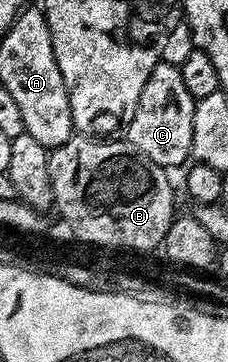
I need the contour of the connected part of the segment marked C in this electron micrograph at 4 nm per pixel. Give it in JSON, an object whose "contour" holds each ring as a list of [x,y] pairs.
{"contour":[[[158,60],[151,76],[147,78],[147,84],[143,86],[143,95],[139,95],[135,119],[131,119],[127,127],[129,144],[143,155],[147,155],[151,163],[159,163],[166,167],[181,164],[184,166],[190,160],[193,151],[196,106],[197,102],[194,101],[191,91],[187,91],[183,83],[181,66]]]}

